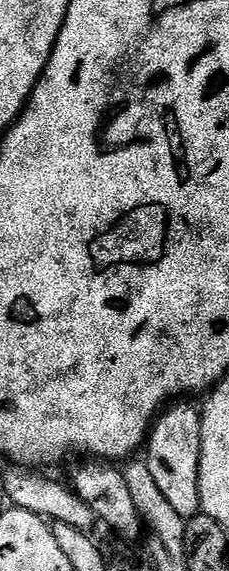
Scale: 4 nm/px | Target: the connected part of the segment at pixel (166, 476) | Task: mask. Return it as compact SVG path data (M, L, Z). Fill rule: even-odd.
M174 403L169 406L153 422L148 434L148 440L144 446L144 460L148 471L156 478L156 484L160 486L160 491L164 499L182 517L187 519L197 517L202 512L200 503L200 447L202 446L202 415L199 406L186 405L190 403Z

